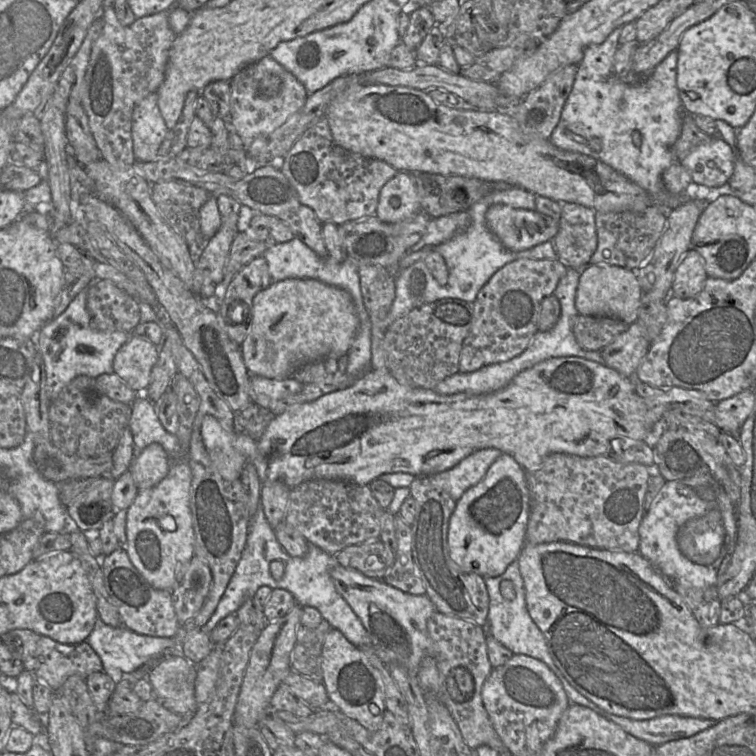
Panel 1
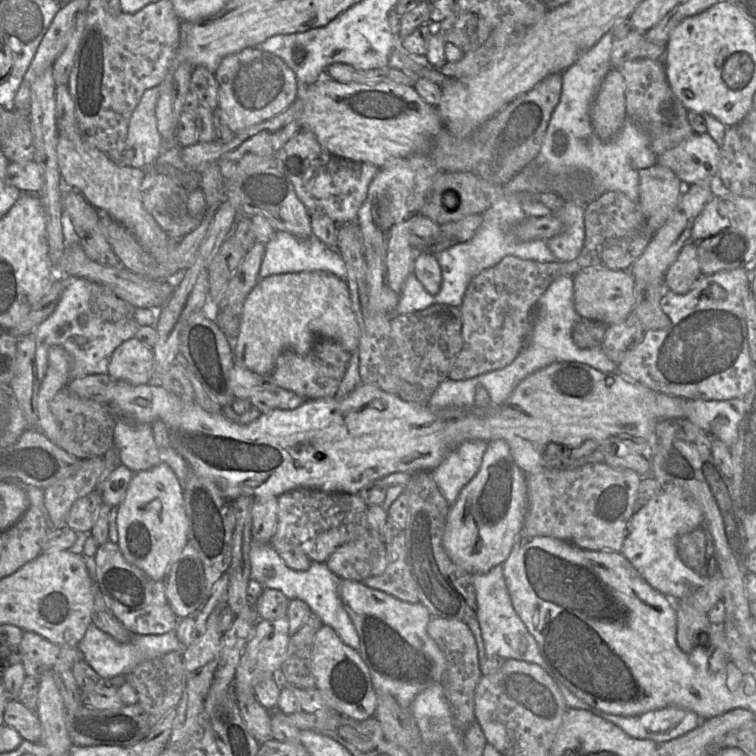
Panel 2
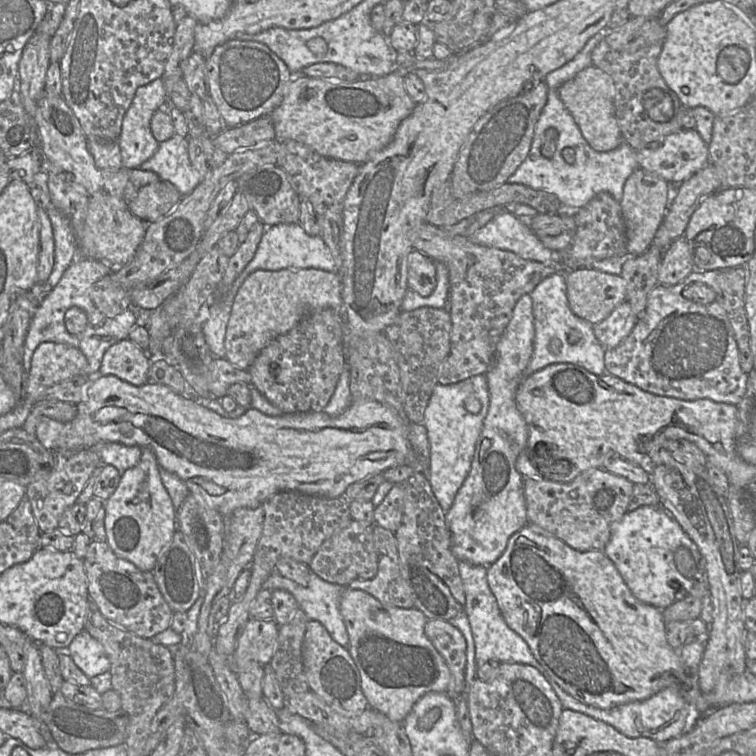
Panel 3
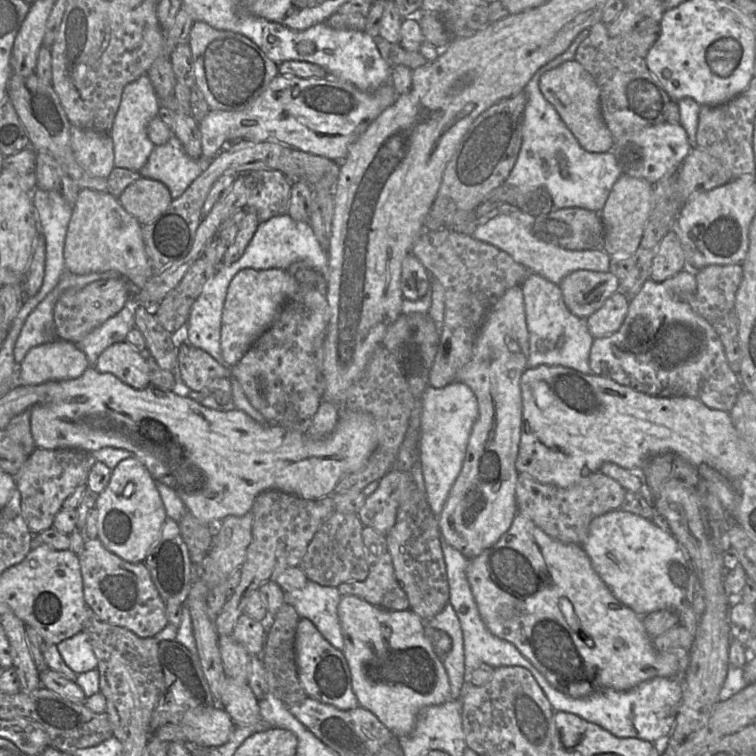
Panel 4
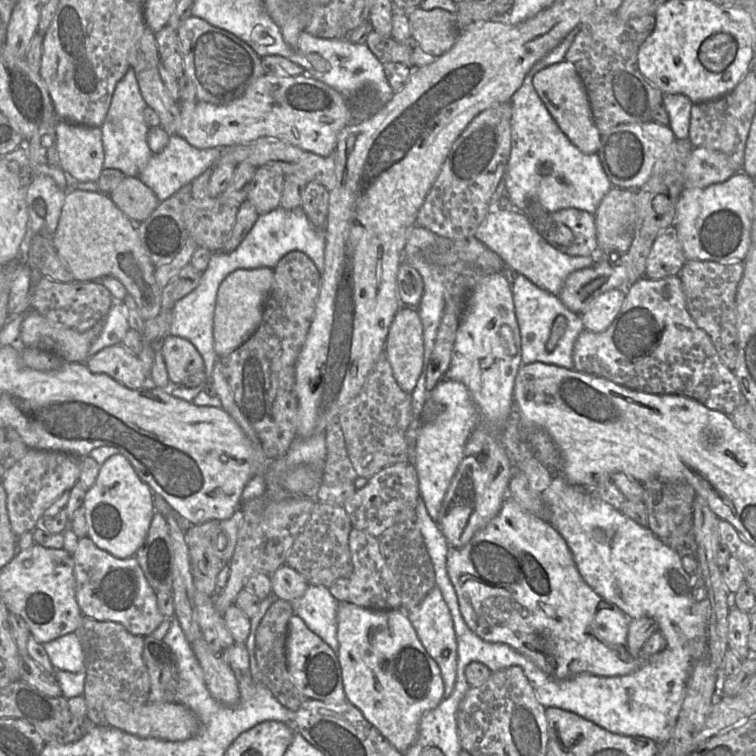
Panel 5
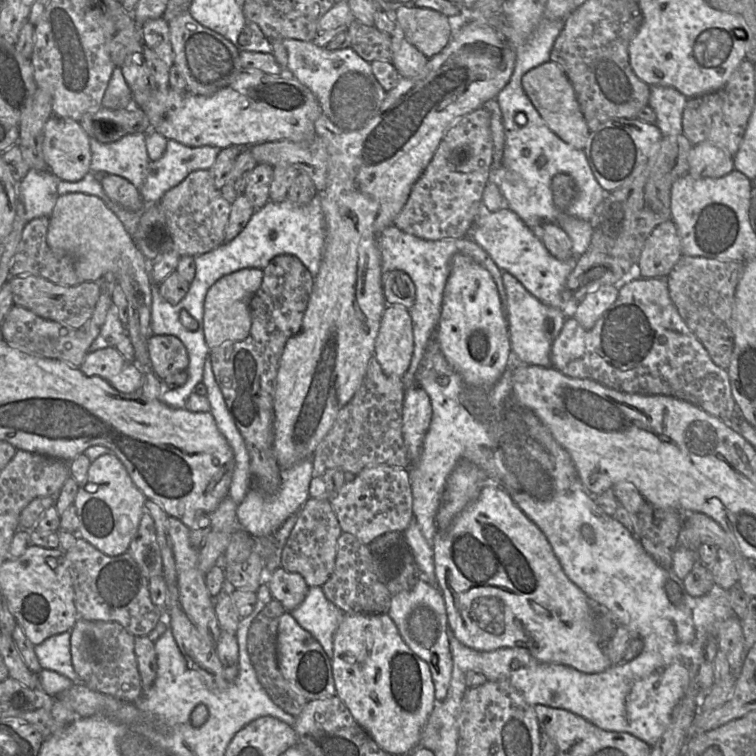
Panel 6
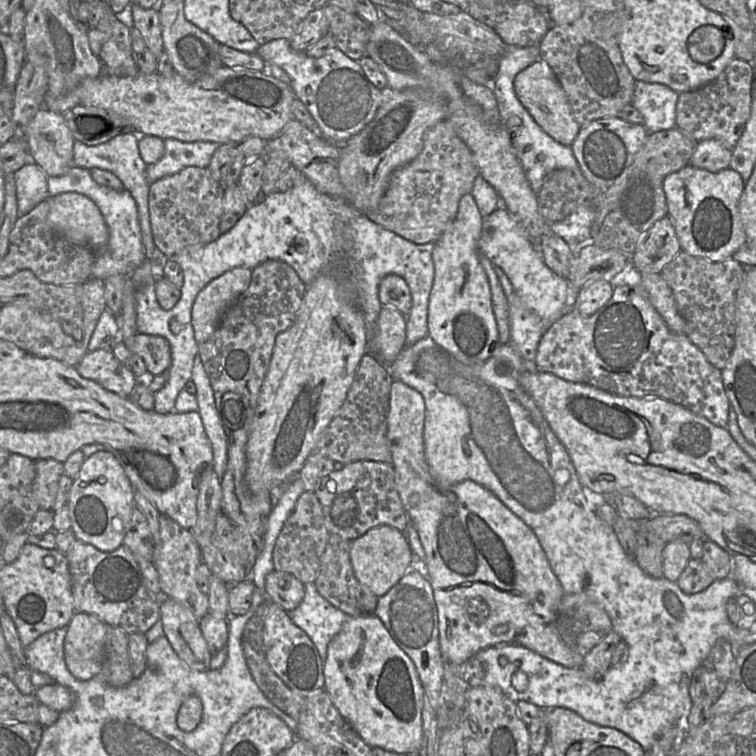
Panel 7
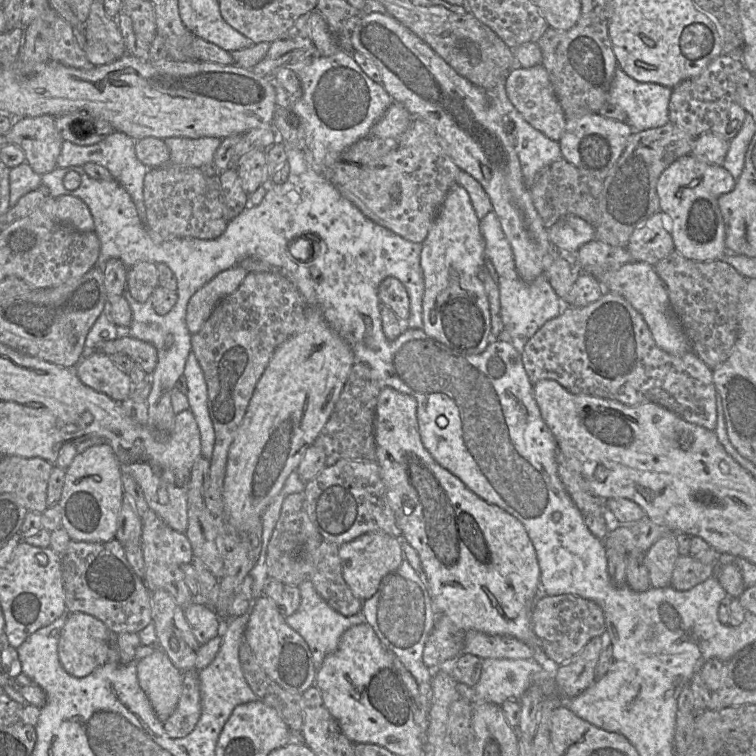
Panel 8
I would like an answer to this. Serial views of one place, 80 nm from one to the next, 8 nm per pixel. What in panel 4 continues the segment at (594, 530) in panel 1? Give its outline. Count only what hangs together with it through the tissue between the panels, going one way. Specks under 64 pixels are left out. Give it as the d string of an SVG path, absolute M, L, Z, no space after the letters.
M601 471L595 472L579 484L569 488L543 484L529 475L518 473L515 496L519 512L546 534L564 543L582 546L588 537L592 520L608 512L621 509L626 492L617 481Z

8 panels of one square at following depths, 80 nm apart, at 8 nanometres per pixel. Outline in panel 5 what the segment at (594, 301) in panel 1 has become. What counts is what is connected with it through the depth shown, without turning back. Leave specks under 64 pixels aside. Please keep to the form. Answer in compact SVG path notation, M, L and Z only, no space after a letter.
M596 259L593 266L571 273L559 293L562 304L571 312L581 315L601 294L621 287L625 272L612 268L602 259Z

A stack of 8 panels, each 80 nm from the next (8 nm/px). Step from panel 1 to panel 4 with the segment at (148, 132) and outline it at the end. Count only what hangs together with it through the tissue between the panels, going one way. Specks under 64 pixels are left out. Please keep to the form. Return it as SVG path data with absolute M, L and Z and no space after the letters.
M147 75L139 77L124 87L121 102L109 132L114 146L114 166L116 168L139 172L146 163L155 147L148 137L147 127L160 109L160 98Z

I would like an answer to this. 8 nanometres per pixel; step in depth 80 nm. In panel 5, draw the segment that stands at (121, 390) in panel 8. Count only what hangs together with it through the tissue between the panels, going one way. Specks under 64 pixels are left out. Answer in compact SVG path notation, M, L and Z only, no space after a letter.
M121 343L100 350L85 363L92 373L107 374L129 389L146 386L147 377L138 355Z

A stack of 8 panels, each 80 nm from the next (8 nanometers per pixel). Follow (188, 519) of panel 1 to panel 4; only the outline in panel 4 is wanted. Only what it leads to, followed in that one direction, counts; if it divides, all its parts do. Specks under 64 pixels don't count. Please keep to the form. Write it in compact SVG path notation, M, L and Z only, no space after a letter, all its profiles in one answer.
M135 457L122 460L113 470L108 486L97 495L97 539L106 549L131 563L143 563L161 535L168 518L148 469Z

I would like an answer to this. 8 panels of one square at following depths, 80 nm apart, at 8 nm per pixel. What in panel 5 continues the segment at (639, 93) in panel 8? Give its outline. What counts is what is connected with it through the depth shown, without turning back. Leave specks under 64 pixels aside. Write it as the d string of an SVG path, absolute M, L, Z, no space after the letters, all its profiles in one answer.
M666 93L663 96L662 106L669 117L668 125L677 139L688 139L693 104L690 98L680 93Z

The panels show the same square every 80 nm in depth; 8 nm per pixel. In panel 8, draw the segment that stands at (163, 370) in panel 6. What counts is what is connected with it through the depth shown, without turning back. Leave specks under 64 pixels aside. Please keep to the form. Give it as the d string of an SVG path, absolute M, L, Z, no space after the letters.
M130 336L103 342L96 351L109 356L117 353L125 354L141 366L147 374L154 371L158 361L158 351L153 344Z

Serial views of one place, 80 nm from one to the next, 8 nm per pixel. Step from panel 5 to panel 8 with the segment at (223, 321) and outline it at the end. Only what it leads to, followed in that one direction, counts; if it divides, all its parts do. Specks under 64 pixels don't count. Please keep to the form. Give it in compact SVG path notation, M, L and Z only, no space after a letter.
M237 265L224 270L195 292L186 309L186 324L191 334L200 331L216 305L238 289L249 273Z

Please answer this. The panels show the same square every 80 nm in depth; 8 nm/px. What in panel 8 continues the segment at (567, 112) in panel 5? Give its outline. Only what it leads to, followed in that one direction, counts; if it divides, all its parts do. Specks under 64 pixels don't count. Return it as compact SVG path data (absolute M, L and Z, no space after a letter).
M542 64L530 68L515 68L505 80L507 96L522 117L549 139L559 141L566 124L566 115L557 100L547 70Z

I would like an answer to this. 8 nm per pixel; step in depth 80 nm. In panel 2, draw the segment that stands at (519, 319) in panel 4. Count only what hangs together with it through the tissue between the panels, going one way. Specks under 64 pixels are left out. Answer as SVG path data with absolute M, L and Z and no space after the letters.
M503 440L487 443L477 474L464 486L450 508L443 535L443 546L450 559L469 573L486 573L508 558L521 533L528 513L526 475L517 466L508 444Z

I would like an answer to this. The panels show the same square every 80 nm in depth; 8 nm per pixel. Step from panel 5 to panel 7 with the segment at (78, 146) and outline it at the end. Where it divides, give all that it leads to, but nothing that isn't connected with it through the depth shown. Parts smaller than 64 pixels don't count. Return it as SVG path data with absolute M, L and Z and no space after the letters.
M43 108L26 128L30 160L49 176L62 176L73 167L73 138L63 116Z

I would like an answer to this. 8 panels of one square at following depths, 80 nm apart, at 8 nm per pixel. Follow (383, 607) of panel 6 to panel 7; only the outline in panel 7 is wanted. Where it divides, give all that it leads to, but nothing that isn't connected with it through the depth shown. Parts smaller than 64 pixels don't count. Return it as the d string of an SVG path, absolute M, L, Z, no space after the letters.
M330 535L325 551L320 558L318 576L313 584L326 600L344 613L350 616L371 614L377 606L379 597L355 577L350 560L351 543L352 541L344 540L338 535Z

